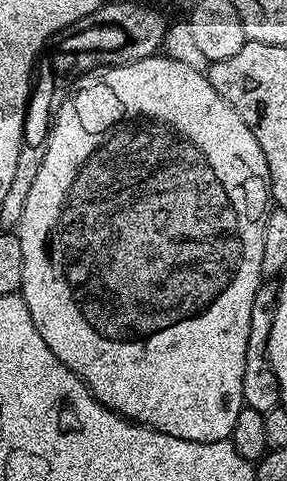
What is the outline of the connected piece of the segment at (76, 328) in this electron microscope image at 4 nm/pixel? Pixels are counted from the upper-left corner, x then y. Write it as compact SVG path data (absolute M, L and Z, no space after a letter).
M153 56L123 62L121 66L99 66L97 70L91 70L81 74L75 79L74 88L65 93L60 101L60 107L56 110L56 116L52 119L52 131L48 133L48 147L46 156L42 156L42 168L38 168L38 177L34 179L34 185L26 196L26 208L22 208L22 220L18 227L18 237L22 244L22 284L19 293L24 296L26 308L30 308L30 320L34 320L34 328L38 328L42 340L46 340L46 348L70 368L78 377L86 383L88 391L94 395L106 408L110 408L115 414L128 418L131 422L139 422L141 426L150 426L152 429L162 432L166 436L178 436L178 440L190 440L191 442L223 442L231 439L234 420L238 420L238 412L244 407L242 396L242 376L246 368L246 344L250 340L250 308L254 308L254 296L260 291L262 285L262 228L266 228L266 216L270 209L270 187L268 185L268 169L266 168L266 156L262 156L262 148L258 148L258 140L254 140L254 132L214 92L207 73L203 70L189 68L187 64L178 64L178 60L170 60L167 56Z

